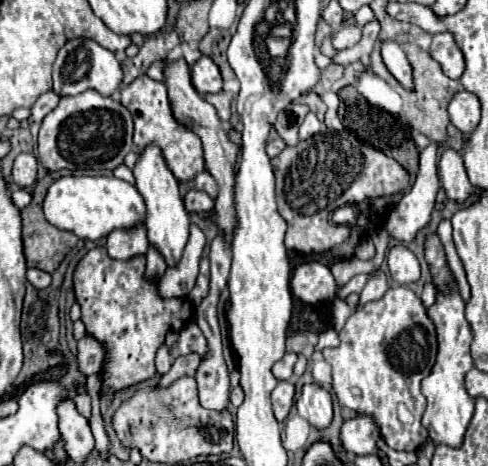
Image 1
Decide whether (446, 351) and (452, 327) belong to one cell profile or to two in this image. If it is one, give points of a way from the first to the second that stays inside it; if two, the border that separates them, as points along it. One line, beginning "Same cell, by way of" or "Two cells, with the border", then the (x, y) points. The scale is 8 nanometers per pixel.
Same cell, by way of (449, 339)

